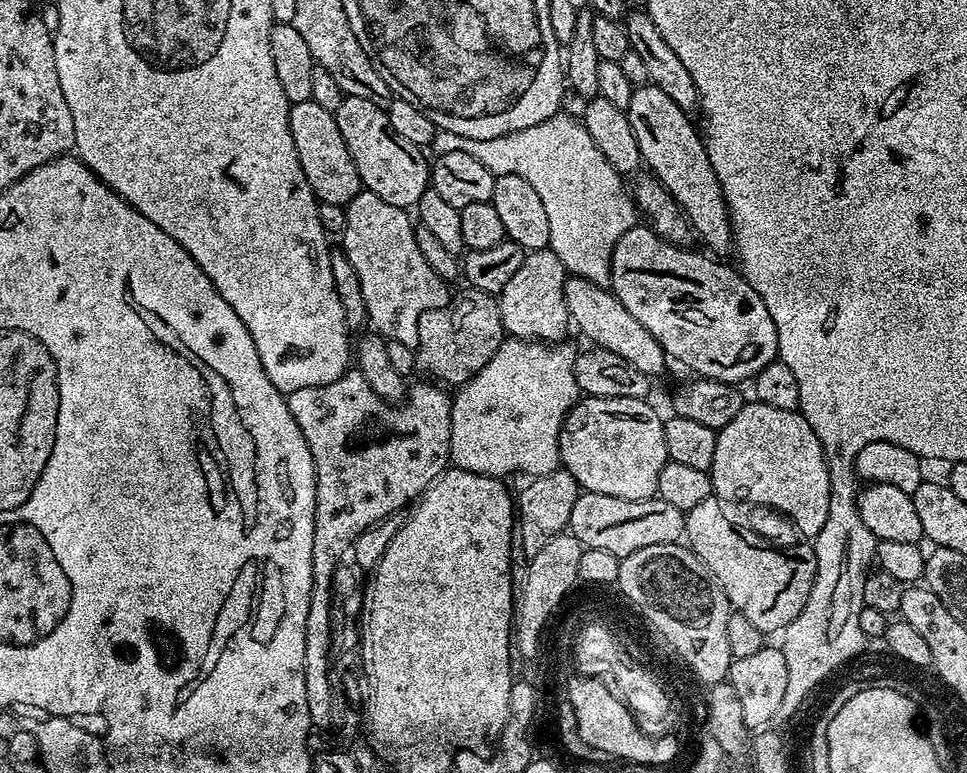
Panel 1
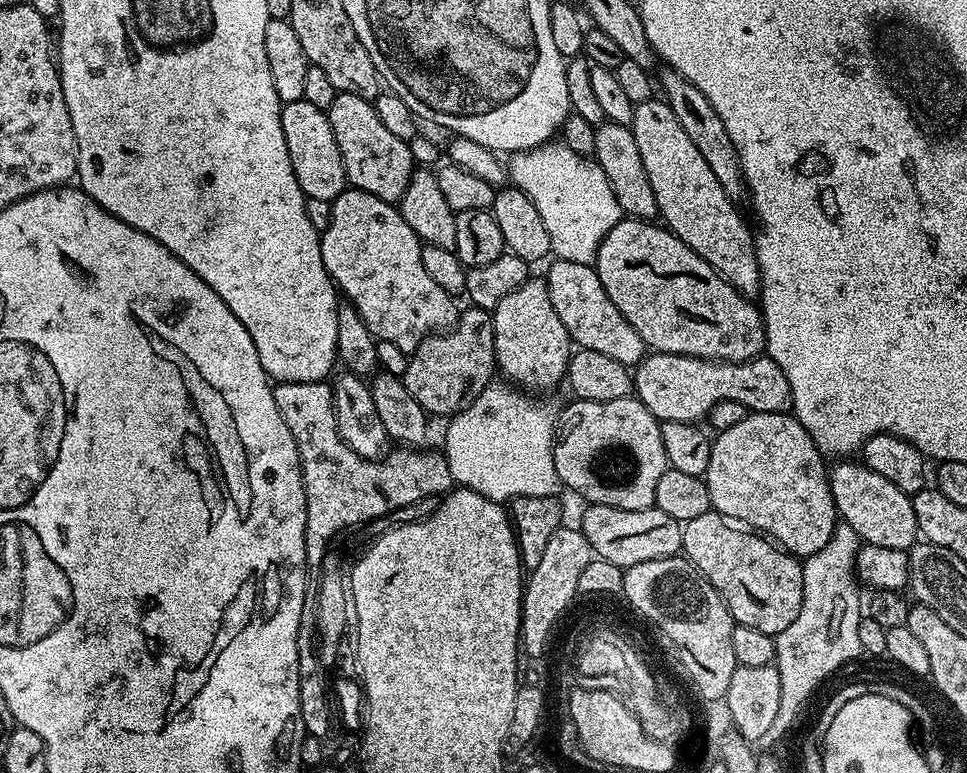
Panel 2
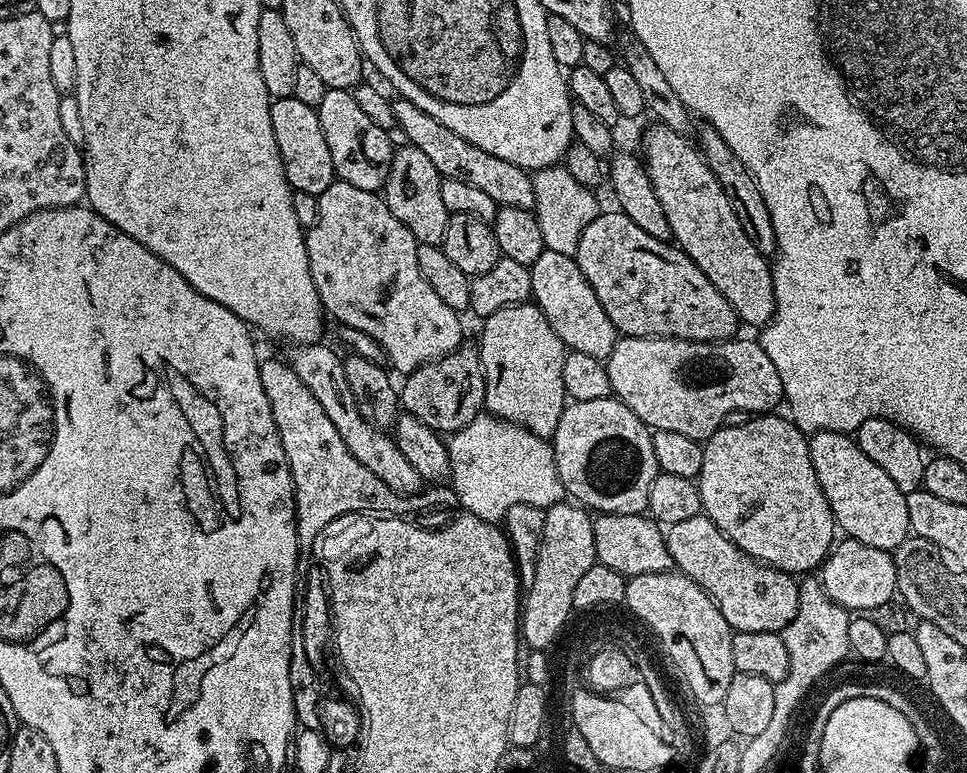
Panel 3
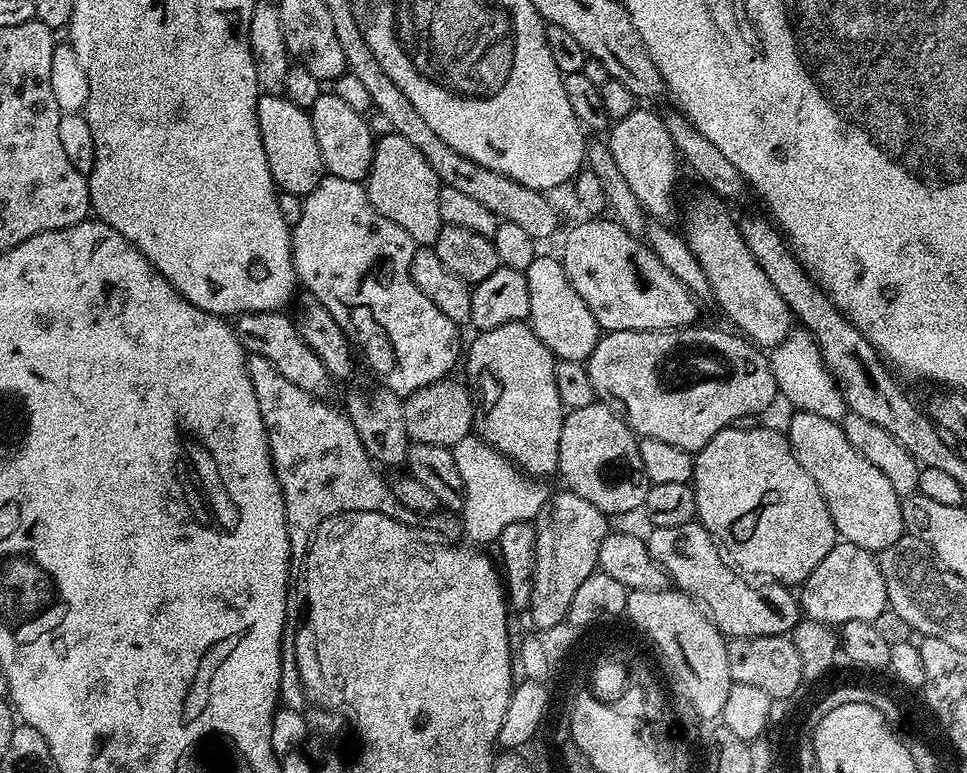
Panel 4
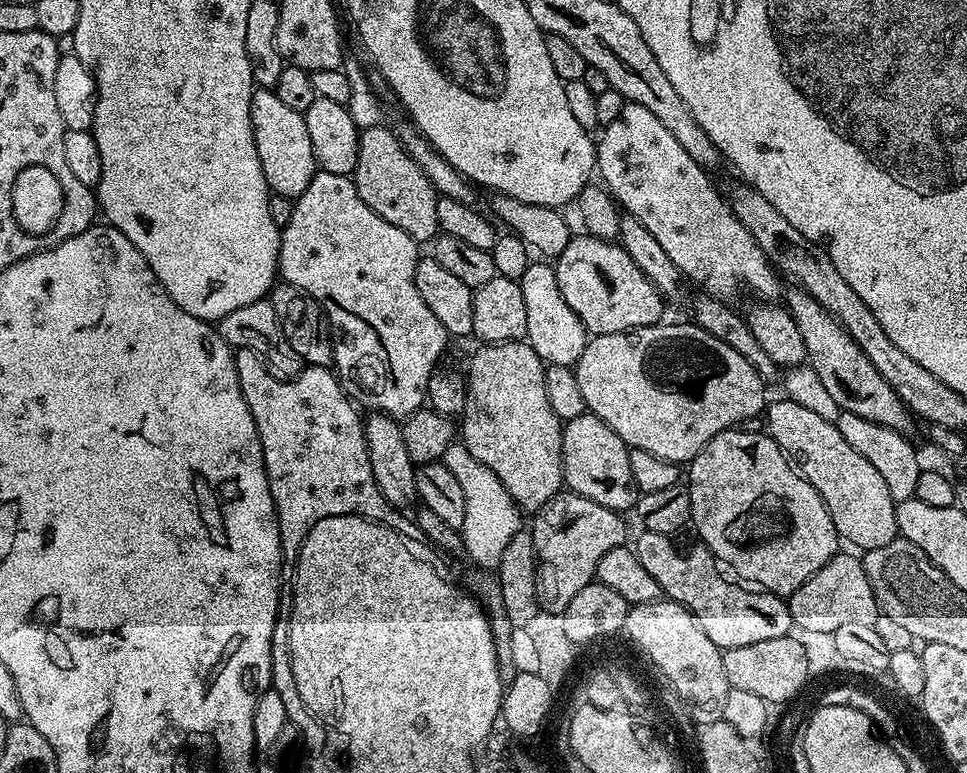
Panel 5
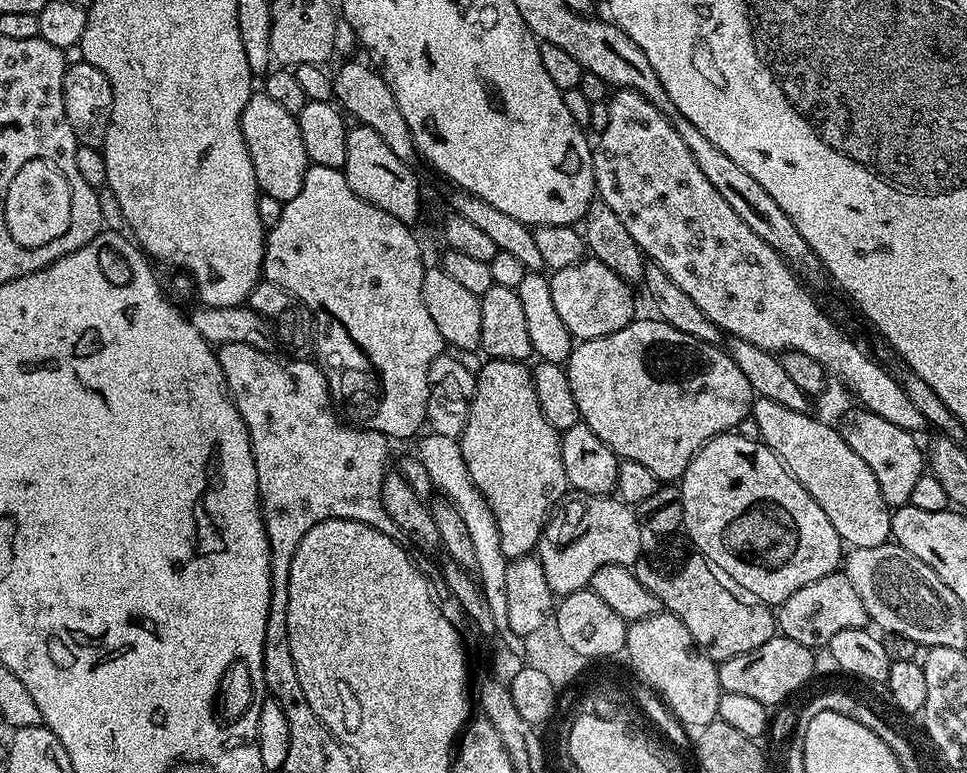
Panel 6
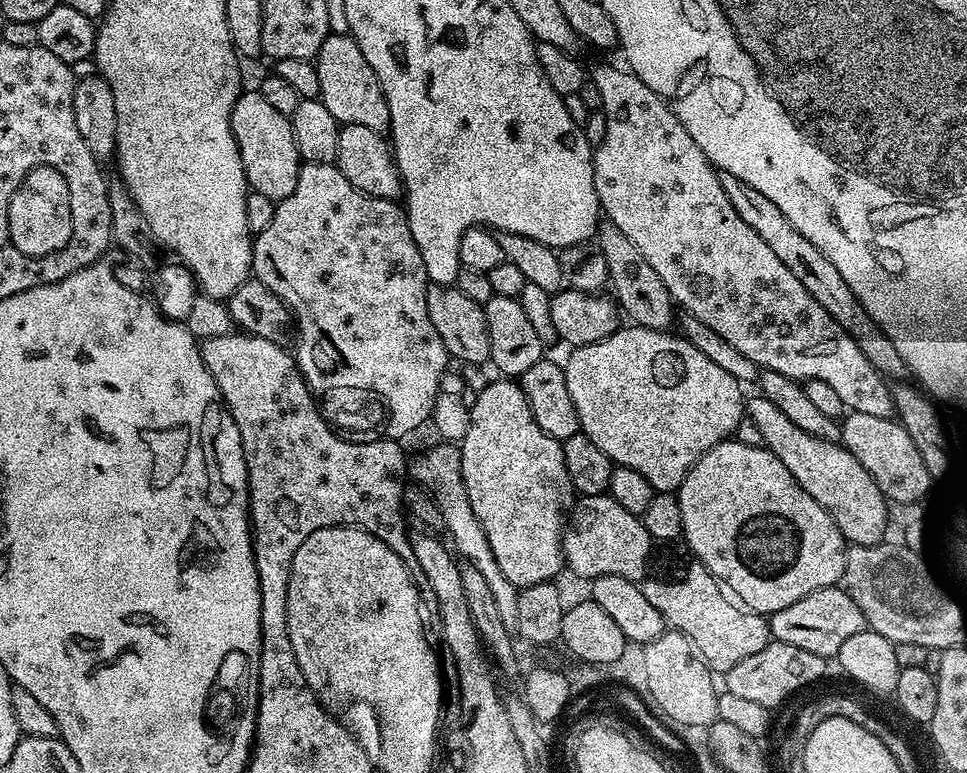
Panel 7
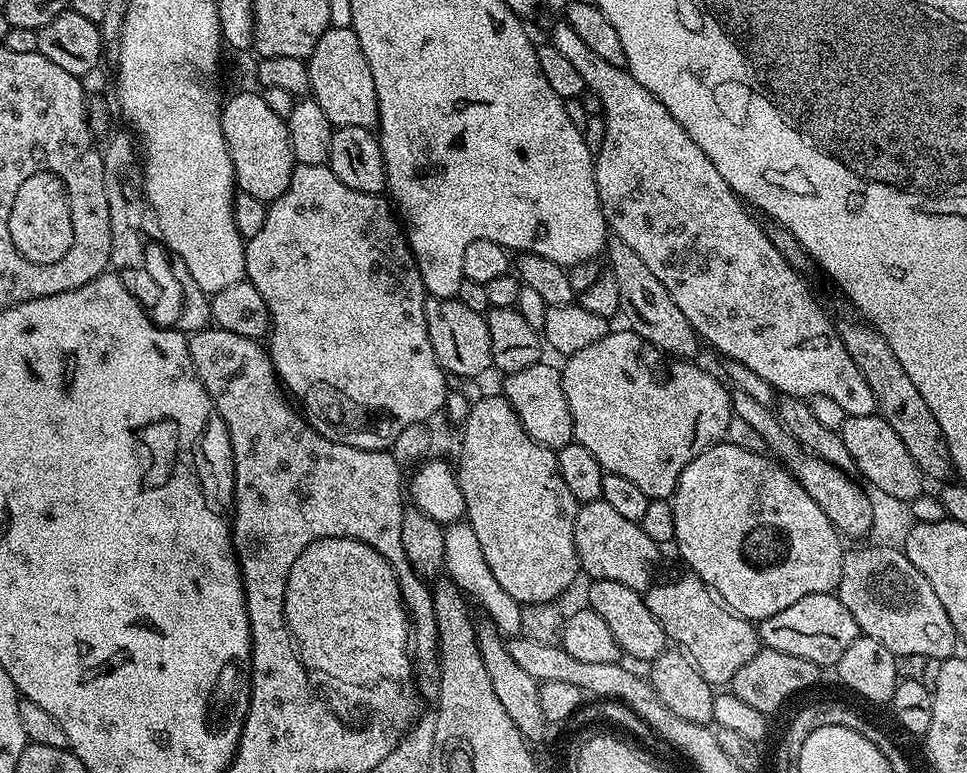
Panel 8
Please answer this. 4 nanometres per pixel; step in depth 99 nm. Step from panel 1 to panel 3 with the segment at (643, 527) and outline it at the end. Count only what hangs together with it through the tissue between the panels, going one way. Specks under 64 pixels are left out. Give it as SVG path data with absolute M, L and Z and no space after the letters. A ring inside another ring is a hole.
M605 512L593 519L594 550L596 559L601 564L618 570L626 578L638 574L658 574L667 572L673 567L670 550L664 541L666 532L651 516L641 514L610 514Z

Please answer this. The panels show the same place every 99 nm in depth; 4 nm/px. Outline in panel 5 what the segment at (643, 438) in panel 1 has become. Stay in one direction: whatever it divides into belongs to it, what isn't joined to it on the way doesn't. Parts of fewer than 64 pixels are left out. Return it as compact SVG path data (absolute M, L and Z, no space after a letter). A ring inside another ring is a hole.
M585 414L567 421L564 429L564 484L582 498L621 514L635 509L638 489L630 474L629 447L596 416Z

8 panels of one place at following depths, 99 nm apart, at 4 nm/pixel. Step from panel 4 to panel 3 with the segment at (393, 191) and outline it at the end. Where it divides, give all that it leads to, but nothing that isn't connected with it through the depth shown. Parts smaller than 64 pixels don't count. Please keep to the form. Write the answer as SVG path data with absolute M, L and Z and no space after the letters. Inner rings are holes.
M405 143L404 148L397 147L392 153L392 165L390 174L386 178L382 195L386 206L390 206L390 214L414 234L417 244L439 244L443 245L446 234L446 222L450 213L442 202L442 177L440 172L412 144Z

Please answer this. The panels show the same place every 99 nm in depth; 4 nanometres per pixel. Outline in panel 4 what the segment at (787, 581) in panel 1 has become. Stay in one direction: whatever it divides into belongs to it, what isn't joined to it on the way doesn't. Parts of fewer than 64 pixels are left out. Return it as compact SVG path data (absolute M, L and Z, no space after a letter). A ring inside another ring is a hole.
M703 524L662 526L652 528L649 533L646 543L654 562L664 567L664 573L679 591L703 605L725 637L782 636L791 633L800 623L802 609L793 589L775 582L756 583L745 578L729 563Z

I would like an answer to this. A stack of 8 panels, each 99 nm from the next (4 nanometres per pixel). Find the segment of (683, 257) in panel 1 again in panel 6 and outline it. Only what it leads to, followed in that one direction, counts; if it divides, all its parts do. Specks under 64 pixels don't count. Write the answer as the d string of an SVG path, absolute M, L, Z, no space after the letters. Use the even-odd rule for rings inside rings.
M585 258L574 266L552 272L548 276L548 285L566 330L570 330L577 341L602 338L614 330L622 330L637 315L633 285L596 259Z

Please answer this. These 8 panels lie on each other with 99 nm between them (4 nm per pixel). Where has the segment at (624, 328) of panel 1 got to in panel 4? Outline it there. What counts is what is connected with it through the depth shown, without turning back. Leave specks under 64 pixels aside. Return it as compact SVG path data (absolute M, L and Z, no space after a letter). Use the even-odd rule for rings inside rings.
M538 254L534 262L530 262L524 277L526 286L530 288L530 314L527 323L532 325L534 334L542 338L544 345L557 360L587 361L594 346L600 341L602 330L594 314L590 314L590 306L586 306L586 302L578 298L574 286L570 286L570 278L566 278L563 263L557 257L555 260L552 256Z

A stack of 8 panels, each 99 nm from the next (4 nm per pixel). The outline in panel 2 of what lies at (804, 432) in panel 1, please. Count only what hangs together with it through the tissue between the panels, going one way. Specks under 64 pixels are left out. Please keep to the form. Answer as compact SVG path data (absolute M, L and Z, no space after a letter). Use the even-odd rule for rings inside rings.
M748 412L734 426L715 433L710 466L703 477L708 483L712 508L721 516L749 529L759 530L791 556L807 558L818 554L818 550L830 542L838 523L838 513L828 485L829 469L826 464L824 468L824 463L825 457L795 415L786 412Z

